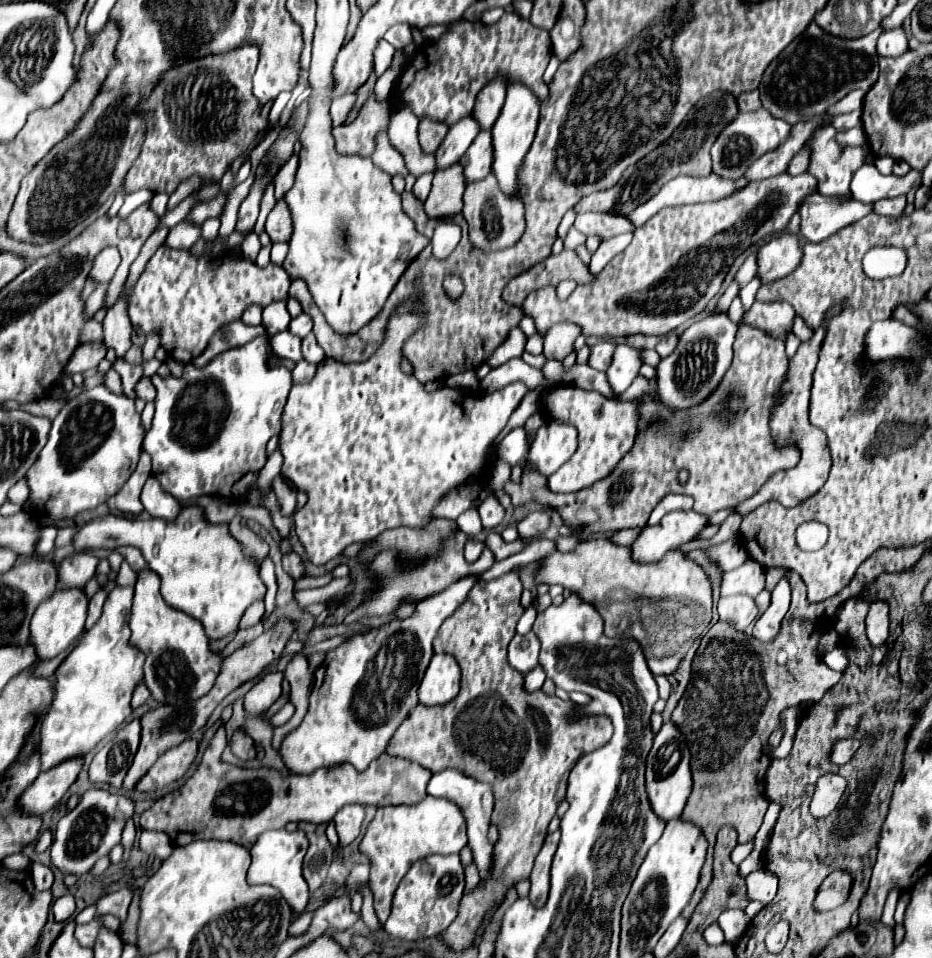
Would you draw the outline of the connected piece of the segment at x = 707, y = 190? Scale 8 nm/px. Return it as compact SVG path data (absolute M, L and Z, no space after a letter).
M714 174L706 178L690 178L690 176L678 176L662 186L662 190L652 196L648 202L626 214L626 218L632 222L634 228L640 228L646 224L654 214L658 214L666 206L682 206L682 204L698 204L698 202L714 202L720 198L728 198L734 192L746 188L750 180L738 178L738 180L722 180L714 178Z

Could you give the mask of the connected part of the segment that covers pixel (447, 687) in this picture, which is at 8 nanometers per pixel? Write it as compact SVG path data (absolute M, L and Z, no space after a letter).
M436 654L422 678L418 696L424 706L442 706L460 690L460 666L448 654Z

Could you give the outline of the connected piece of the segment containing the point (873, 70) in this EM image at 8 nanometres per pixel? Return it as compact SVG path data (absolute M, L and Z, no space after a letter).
M812 22L806 32L790 42L790 46L784 48L762 74L762 80L758 84L762 108L768 110L774 118L780 118L794 126L796 122L826 114L832 104L856 88L868 92L878 80L876 42L880 34L882 28L874 30L874 34L868 34L866 38L844 40L826 34Z

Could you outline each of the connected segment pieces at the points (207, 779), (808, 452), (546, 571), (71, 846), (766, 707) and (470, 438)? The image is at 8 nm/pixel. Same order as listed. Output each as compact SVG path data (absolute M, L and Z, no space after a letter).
M224 726L218 728L216 736L212 738L198 770L192 774L190 780L174 794L166 794L158 798L148 810L140 816L140 830L156 830L168 834L170 842L174 846L184 846L194 840L232 840L242 844L244 848L252 848L256 838L264 830L280 830L288 822L312 822L312 824L324 824L334 818L334 814L346 806L346 804L374 804L374 806L386 806L386 804L418 804L422 798L426 798L426 784L430 780L430 770L418 766L412 760L394 758L390 754L382 754L382 758L376 758L366 772L354 770L350 764L340 764L332 768L316 770L310 776L280 776L276 770L270 768L258 768L258 770L246 770L232 764L222 764L220 756L226 746L226 732Z
M822 326L816 328L812 338L808 342L802 342L798 352L790 358L786 378L780 386L782 396L774 404L774 410L770 416L770 432L774 436L774 444L778 448L794 444L800 450L800 462L792 470L782 470L782 472L772 474L770 480L752 498L748 498L746 502L742 502L734 508L736 514L746 516L748 512L756 510L760 504L770 502L770 500L776 500L786 508L798 506L800 502L814 496L822 488L822 484L826 484L826 480L828 480L828 472L832 466L828 438L820 428L814 428L812 424L808 424L808 400L810 400L810 388L812 388L812 374L814 374L814 368L818 362L818 352L820 352L824 336L826 336L826 328L822 328Z
M598 538L578 544L572 552L552 552L542 558L536 572L536 584L560 584L570 592L576 592L584 602L590 602L604 620L604 634L610 638L622 638L622 634L640 642L650 672L672 674L684 654L690 650L696 638L700 638L712 620L712 590L704 570L686 560L680 552L666 554L660 562L636 564L630 558L630 546L614 546L608 538Z
M90 788L82 796L78 806L58 822L54 842L50 848L52 866L64 874L74 874L74 876L90 872L94 862L106 856L120 842L124 822L132 818L132 814L134 814L134 802L130 798L110 794L100 788Z
M786 574L790 578L792 588L792 604L788 614L782 620L780 634L772 642L754 642L746 638L744 632L736 630L730 622L718 620L710 632L702 638L702 644L698 648L698 656L692 662L692 684L686 688L684 696L680 698L678 706L672 712L672 722L684 732L690 752L692 752L692 778L694 788L686 802L686 808L682 812L682 818L698 824L708 840L708 856L706 864L700 874L700 882L696 886L696 892L690 900L690 904L682 910L682 916L688 920L698 906L700 898L704 896L708 884L712 882L712 852L716 842L716 832L720 826L730 824L730 816L746 816L746 810L754 810L754 816L764 816L768 802L764 794L764 774L770 764L768 756L768 736L778 726L778 716L786 708L798 706L798 704L818 703L822 696L842 678L840 672L830 670L822 658L816 652L818 638L834 624L834 614L824 604L810 604L806 600L806 586L798 574Z
M414 300L400 302L390 314L382 344L366 362L342 364L326 358L318 364L312 382L296 384L290 390L280 436L280 452L284 456L282 476L308 494L308 504L294 514L294 522L296 536L306 550L306 560L314 566L340 556L348 544L372 540L384 530L398 526L422 528L430 520L432 508L450 488L488 472L488 446L530 392L522 382L512 382L482 398L452 388L426 392L414 376L404 374L400 368L404 358L402 346L420 328L420 316Z

